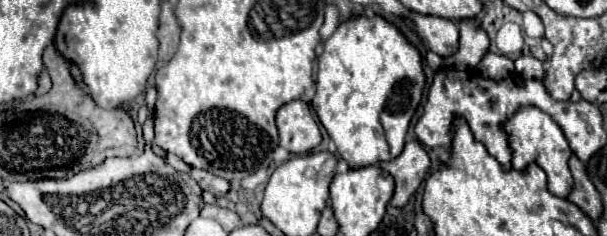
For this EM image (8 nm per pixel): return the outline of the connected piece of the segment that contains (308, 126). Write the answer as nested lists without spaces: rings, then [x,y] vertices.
[[[303,100],[283,104],[275,116],[279,130],[279,146],[291,154],[305,154],[319,146],[321,130]]]

